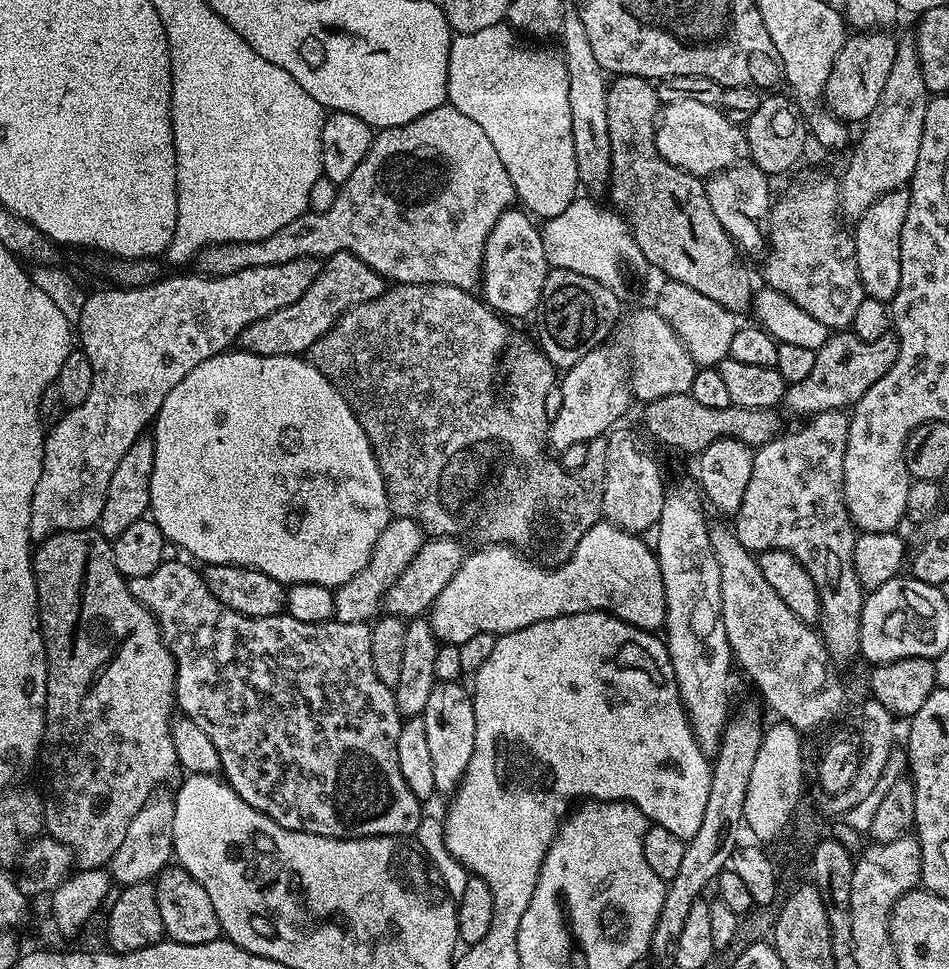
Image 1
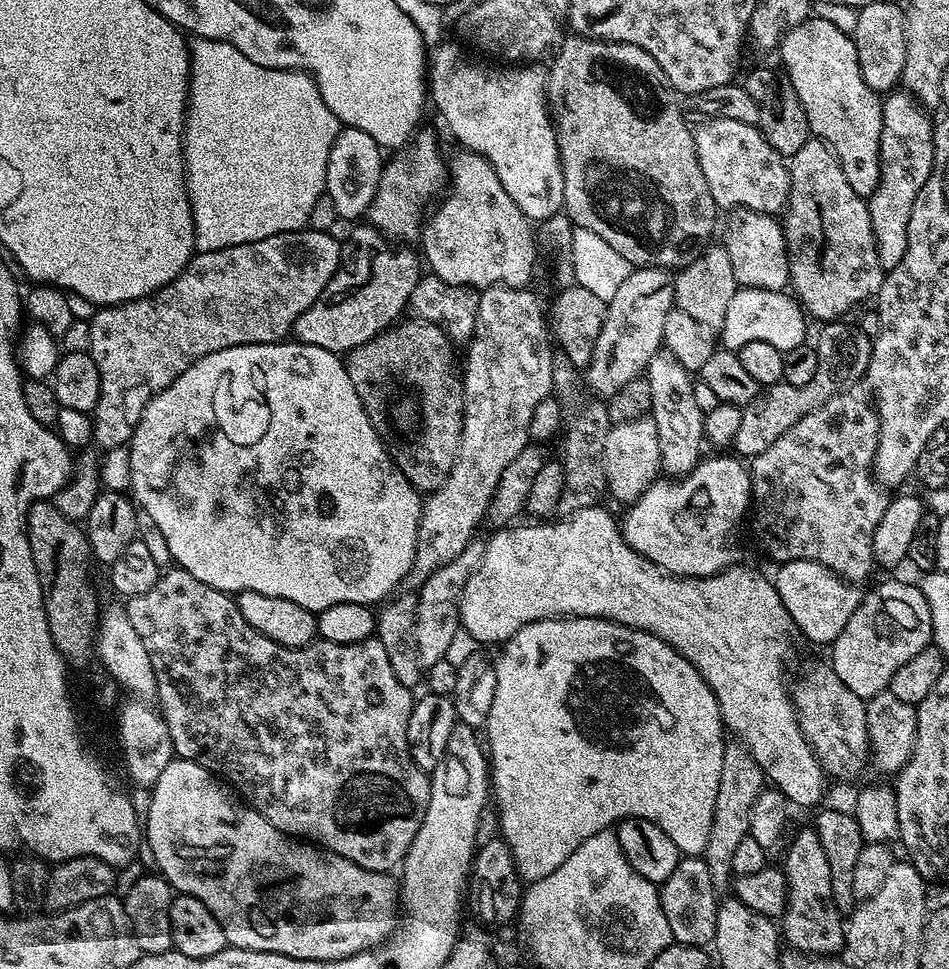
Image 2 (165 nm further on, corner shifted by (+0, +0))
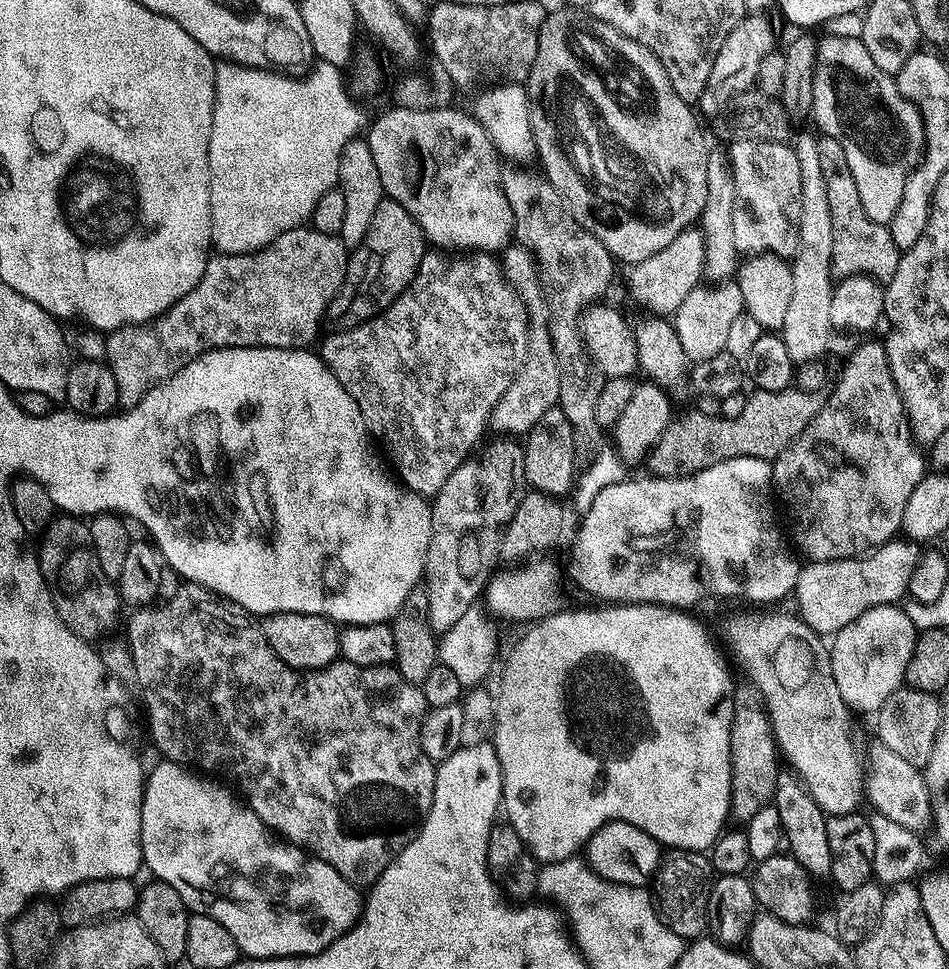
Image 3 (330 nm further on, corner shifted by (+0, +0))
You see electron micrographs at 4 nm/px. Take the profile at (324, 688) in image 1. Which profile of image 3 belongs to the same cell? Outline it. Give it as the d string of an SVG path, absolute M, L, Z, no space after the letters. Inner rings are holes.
M181 583L174 598L163 601L159 606L161 608L156 608L157 606L137 607L135 611L133 611L136 613L128 620L128 633L126 633L128 645L134 654L134 670L136 671L134 680L135 683L140 683L140 692L144 695L145 706L148 707L148 728L152 731L152 740L156 743L157 750L161 752L159 755L163 757L163 759L173 760L175 764L195 766L204 774L215 774L217 777L225 776L225 778L220 778L223 778L229 785L235 786L238 789L239 795L243 797L248 807L252 808L254 814L258 814L258 818L262 818L262 822L265 826L271 828L277 836L287 840L290 844L297 844L300 848L303 848L305 852L317 856L319 860L326 862L330 866L334 866L334 870L338 870L338 874L342 874L342 878L346 878L346 882L350 882L357 886L371 886L371 884L384 873L386 866L392 859L395 858L420 832L420 827L423 826L424 820L428 816L428 811L430 811L432 803L434 802L437 765L426 754L426 750L422 750L422 746L420 745L422 722L429 709L426 698L423 697L421 685L412 684L406 678L402 678L402 674L395 666L354 666L354 662L350 662L343 658L338 658L330 666L326 666L318 672L305 672L301 675L297 669L286 666L286 662L282 662L282 658L278 658L278 654L274 654L274 650L270 650L270 642L266 642L266 634L264 633L263 627L261 627L249 613L245 612L242 608L237 608L232 601L217 596L216 593L211 592L208 588L204 587L203 584Z

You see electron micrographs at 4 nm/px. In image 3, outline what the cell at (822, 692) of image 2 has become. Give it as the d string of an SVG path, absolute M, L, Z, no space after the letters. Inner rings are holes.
M876 746L876 749L872 752L872 764L870 760L870 767L866 772L866 800L867 803L872 803L871 806L875 811L881 812L883 816L886 818L892 819L894 822L898 822L898 826L906 826L906 830L910 830L911 832L915 832L917 834L924 834L924 831L931 829L933 827L932 820L932 795L928 792L928 787L926 786L926 782L924 781L924 773L919 768L915 768L913 764L910 762L906 762L906 758L898 758L898 754L894 754L894 750L890 750L889 748L885 748L883 746Z

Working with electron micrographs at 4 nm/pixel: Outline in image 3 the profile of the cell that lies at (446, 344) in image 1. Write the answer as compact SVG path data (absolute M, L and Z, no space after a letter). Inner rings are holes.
M501 167L500 185L506 194L506 202L510 202L510 210L514 214L512 227L515 239L534 253L540 269L544 297L550 310L548 329L552 334L554 354L558 358L558 366L560 367L559 408L565 412L570 420L570 425L573 426L574 446L577 453L592 454L602 444L600 441L602 430L594 418L594 402L598 402L598 393L601 392L606 377L588 354L588 347L584 344L582 317L589 308L605 299L604 295L607 294L608 287L612 284L612 275L615 274L616 268L618 269L618 264L608 253L606 246L602 246L602 242L598 242L595 234L572 217L572 209L565 204L563 196L548 181L548 177L539 171L536 172L531 172L528 168Z

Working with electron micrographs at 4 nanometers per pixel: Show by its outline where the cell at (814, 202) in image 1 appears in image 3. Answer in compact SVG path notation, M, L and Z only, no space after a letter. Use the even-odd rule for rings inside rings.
M821 135L818 150L822 170L826 174L826 195L830 198L830 214L834 222L834 258L832 271L837 277L870 276L876 281L887 282L894 278L902 249L894 242L887 224L866 218L862 202L858 198L858 186L854 186L854 174L846 166L846 150L834 138Z

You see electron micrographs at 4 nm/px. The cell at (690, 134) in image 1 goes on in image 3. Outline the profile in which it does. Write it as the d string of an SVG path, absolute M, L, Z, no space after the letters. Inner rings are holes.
M737 139L735 143L730 148L730 159L736 191L734 246L737 253L795 256L800 245L802 214L802 170L798 170L795 147L757 140Z

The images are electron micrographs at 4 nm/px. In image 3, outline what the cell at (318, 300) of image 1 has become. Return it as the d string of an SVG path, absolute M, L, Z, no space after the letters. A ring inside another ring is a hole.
M390 198L380 200L364 243L348 257L344 281L340 292L332 299L328 316L336 319L337 325L352 328L386 310L386 306L390 306L390 302L394 302L394 298L398 298L398 294L402 294L402 290L410 286L425 251L424 231L420 229L410 210Z

